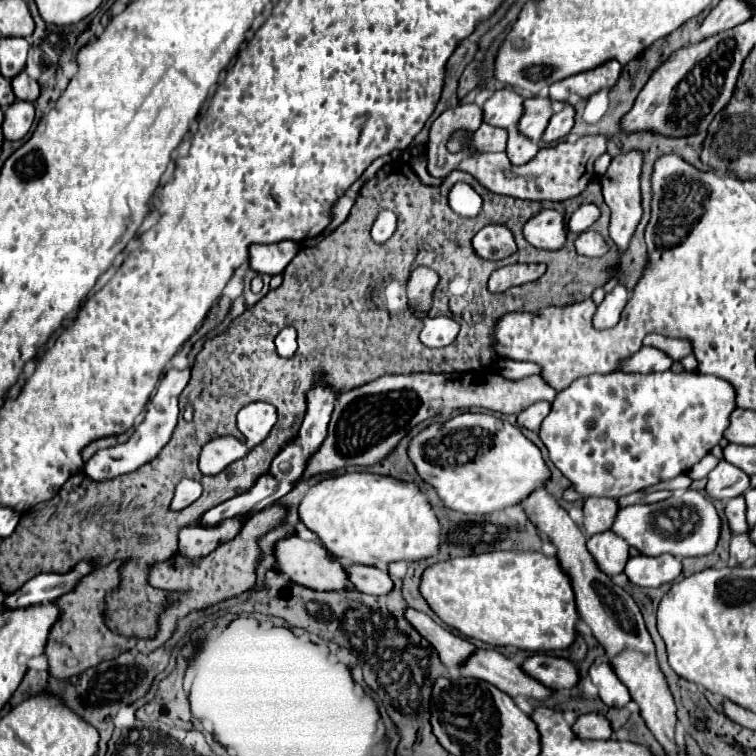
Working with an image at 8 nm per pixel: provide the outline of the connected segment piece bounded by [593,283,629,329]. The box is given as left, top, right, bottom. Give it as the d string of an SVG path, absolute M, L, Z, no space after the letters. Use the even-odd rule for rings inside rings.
M617 283L613 287L613 291L609 291L603 299L603 303L597 307L597 313L593 317L593 325L597 329L607 329L607 327L613 327L617 325L619 321L619 315L625 307L629 299L629 289L623 285L623 283Z

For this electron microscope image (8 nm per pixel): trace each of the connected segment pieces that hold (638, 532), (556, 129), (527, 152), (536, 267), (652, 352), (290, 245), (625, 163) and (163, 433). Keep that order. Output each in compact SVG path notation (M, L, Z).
M687 489L665 501L651 505L631 505L619 509L619 517L611 527L619 537L625 537L631 547L637 547L643 555L663 555L671 553L673 557L699 557L715 551L721 535L721 517L701 491Z
M565 103L565 107L561 111L553 113L553 117L549 121L549 127L543 133L543 141L545 143L559 141L561 137L565 137L571 131L573 123L575 123L575 109L573 109L573 105Z
M511 129L509 131L505 153L507 153L507 157L511 159L513 165L527 163L531 157L535 157L537 151L539 151L539 145L535 145L529 137L521 135L517 129Z
M531 263L531 265L507 265L507 267L501 267L497 269L491 279L489 279L489 291L491 293L499 293L499 291L505 291L517 283L529 283L529 281L535 281L543 275L545 271L545 265L543 263Z
M641 347L639 353L635 353L635 357L631 357L631 361L627 361L627 365L623 365L621 371L633 371L633 373L651 373L651 371L663 371L669 369L673 363L673 359L663 353L661 349L655 347Z
M283 241L283 243L271 243L271 245L251 245L249 247L249 267L257 273L281 273L291 257L299 251L299 245L293 241Z
M631 149L631 151L625 151L625 153L613 157L607 173L601 177L603 197L605 197L605 201L607 201L609 209L611 209L609 237L615 241L617 255L619 257L627 251L629 241L631 241L631 237L633 237L633 233L635 233L635 229L637 229L637 225L641 221L641 215L643 215L643 207L641 207L641 187L639 187L641 169L643 169L643 151Z
M173 367L167 369L165 375L159 381L157 393L153 395L151 403L147 405L145 419L139 425L135 425L135 431L129 437L129 441L107 447L107 449L99 449L89 461L85 461L85 473L95 481L105 481L105 479L135 471L135 469L139 469L139 465L145 465L147 461L151 461L165 447L165 443L171 439L171 433L177 425L177 415L179 415L179 405L177 405L179 403L179 393L185 389L185 385L189 381L189 375L191 375L191 367L187 367L187 369L173 369Z

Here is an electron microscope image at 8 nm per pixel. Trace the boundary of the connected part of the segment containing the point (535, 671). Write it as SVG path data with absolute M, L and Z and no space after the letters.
M533 655L525 659L523 671L549 689L573 689L579 683L579 669L573 661L551 655Z

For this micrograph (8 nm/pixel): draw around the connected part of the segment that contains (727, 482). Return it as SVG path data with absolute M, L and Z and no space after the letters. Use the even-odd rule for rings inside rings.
M721 459L719 465L709 473L705 491L709 497L727 501L735 495L741 495L747 489L747 473L743 473L739 467L731 465L729 461Z

